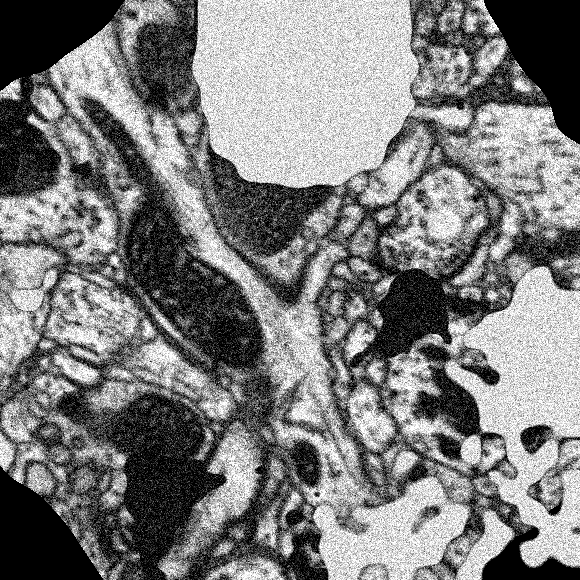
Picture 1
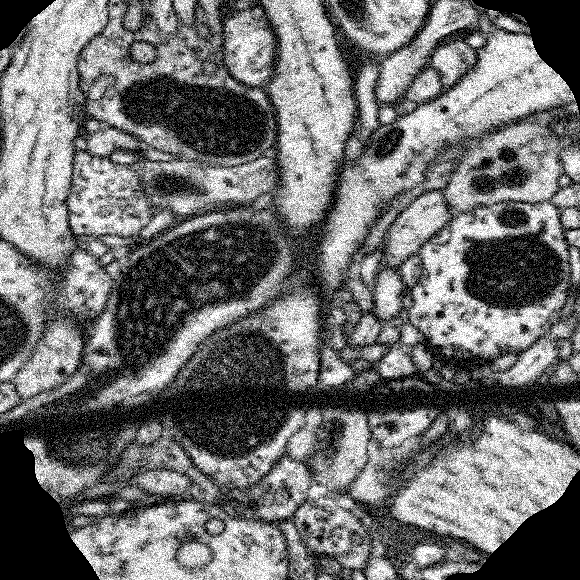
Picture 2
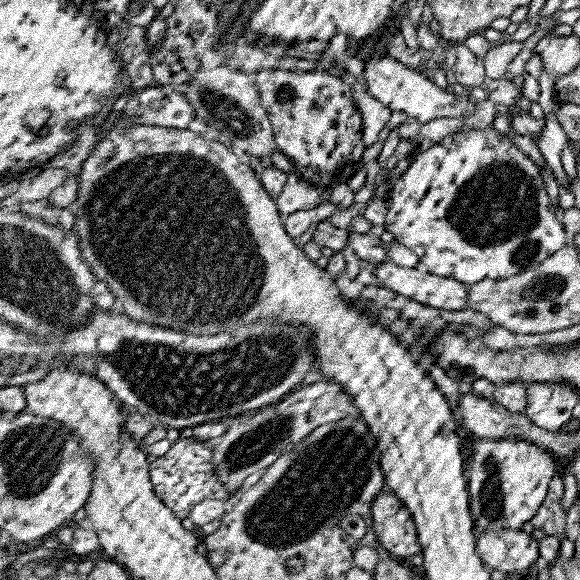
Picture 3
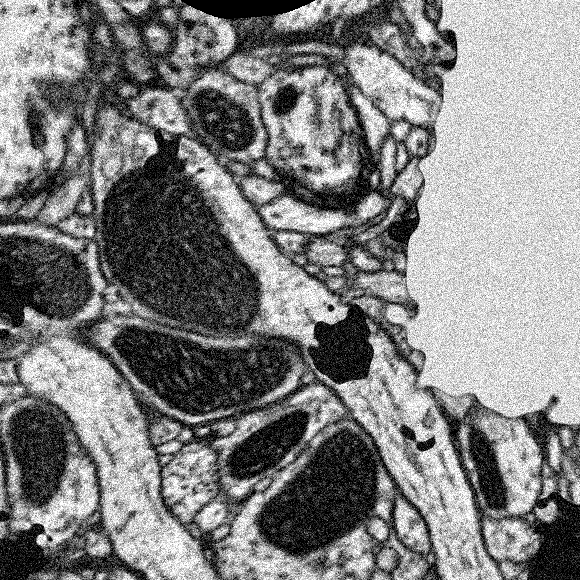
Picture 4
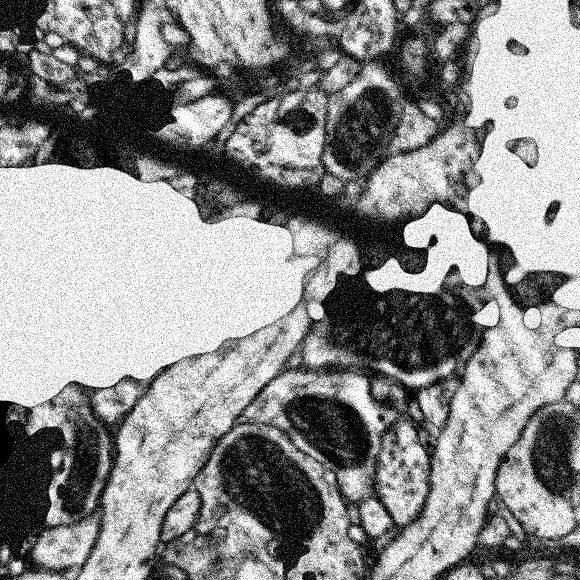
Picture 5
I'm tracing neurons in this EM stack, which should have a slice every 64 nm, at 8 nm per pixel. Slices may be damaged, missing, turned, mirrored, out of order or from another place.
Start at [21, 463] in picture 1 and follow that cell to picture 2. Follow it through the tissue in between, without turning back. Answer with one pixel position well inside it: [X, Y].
[174, 105]

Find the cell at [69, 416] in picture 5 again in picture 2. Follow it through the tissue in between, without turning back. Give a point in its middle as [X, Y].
[378, 8]

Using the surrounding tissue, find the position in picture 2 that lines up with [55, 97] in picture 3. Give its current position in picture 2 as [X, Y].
[217, 566]

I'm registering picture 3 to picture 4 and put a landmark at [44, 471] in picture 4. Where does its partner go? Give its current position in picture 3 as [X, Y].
[32, 475]

